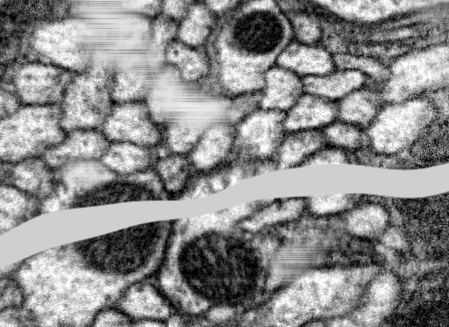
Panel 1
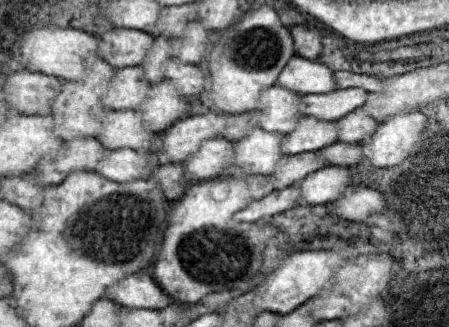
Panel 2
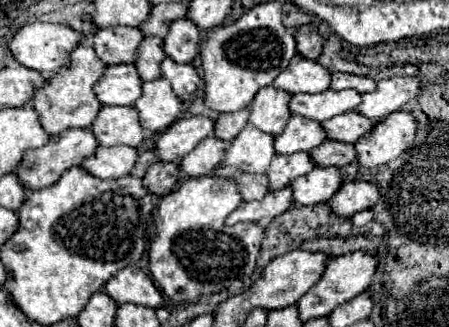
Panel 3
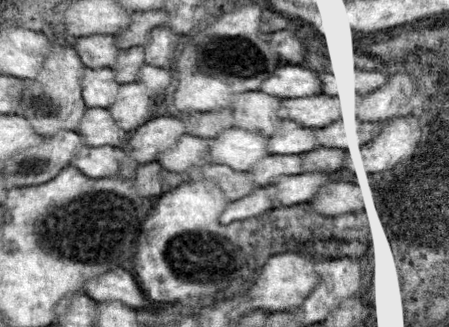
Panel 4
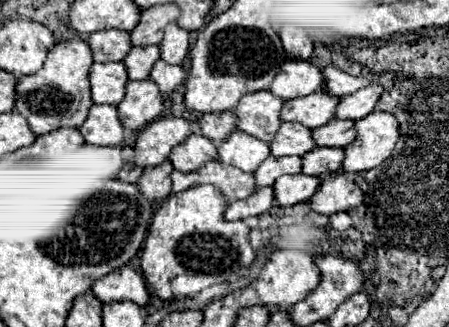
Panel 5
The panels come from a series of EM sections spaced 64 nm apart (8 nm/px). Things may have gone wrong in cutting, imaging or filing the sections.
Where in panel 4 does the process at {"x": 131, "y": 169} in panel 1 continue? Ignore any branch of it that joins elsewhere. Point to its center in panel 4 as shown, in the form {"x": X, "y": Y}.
{"x": 96, "y": 161}

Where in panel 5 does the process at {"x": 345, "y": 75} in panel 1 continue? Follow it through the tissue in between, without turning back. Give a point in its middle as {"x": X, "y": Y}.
{"x": 315, "y": 111}

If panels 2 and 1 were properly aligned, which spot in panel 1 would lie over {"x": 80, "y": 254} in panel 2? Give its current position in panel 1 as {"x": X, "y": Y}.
{"x": 82, "y": 266}

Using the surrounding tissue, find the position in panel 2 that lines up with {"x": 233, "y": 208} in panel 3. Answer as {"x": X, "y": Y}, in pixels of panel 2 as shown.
{"x": 234, "y": 209}

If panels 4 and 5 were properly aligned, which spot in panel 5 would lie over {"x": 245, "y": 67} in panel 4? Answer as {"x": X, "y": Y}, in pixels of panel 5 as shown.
{"x": 259, "y": 62}

